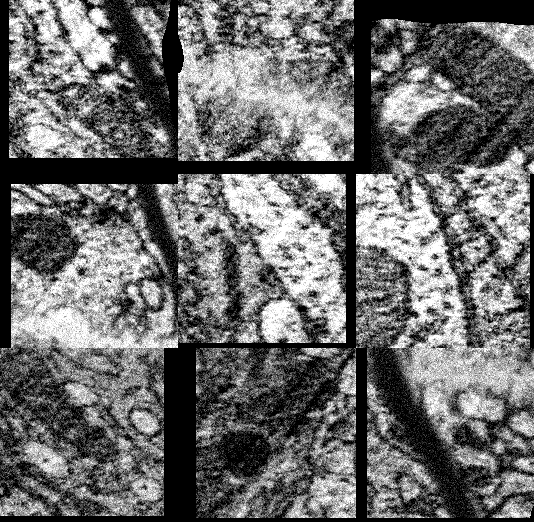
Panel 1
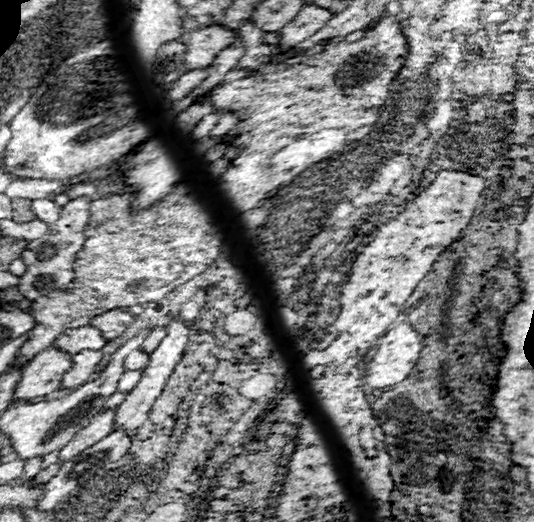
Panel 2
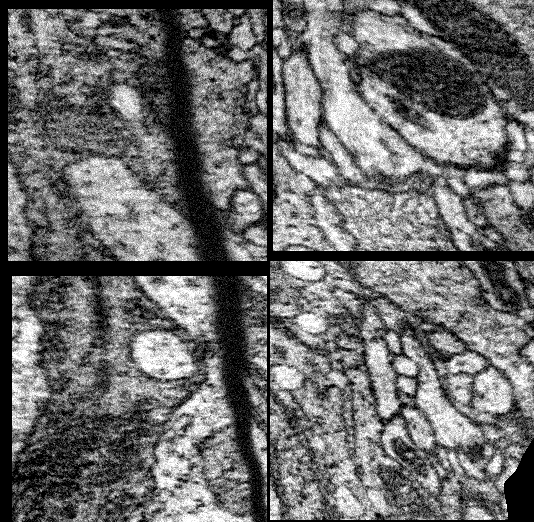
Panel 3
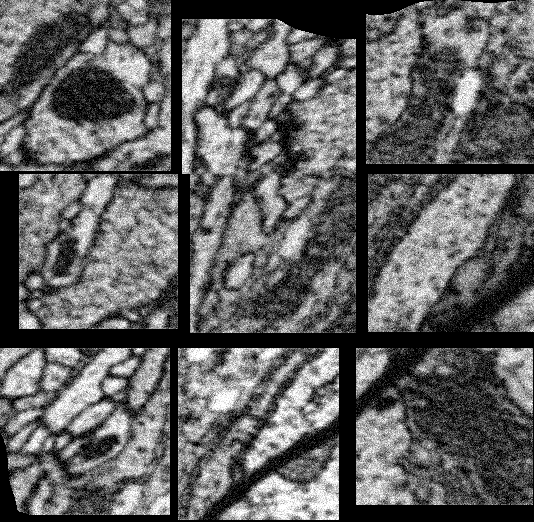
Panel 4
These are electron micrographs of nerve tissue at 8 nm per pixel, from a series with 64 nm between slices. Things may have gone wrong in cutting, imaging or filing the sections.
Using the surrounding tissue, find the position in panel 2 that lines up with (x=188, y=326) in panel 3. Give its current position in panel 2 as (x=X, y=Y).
(x=377, y=333)

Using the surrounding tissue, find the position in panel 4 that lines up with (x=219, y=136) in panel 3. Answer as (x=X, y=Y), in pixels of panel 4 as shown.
(x=315, y=151)

